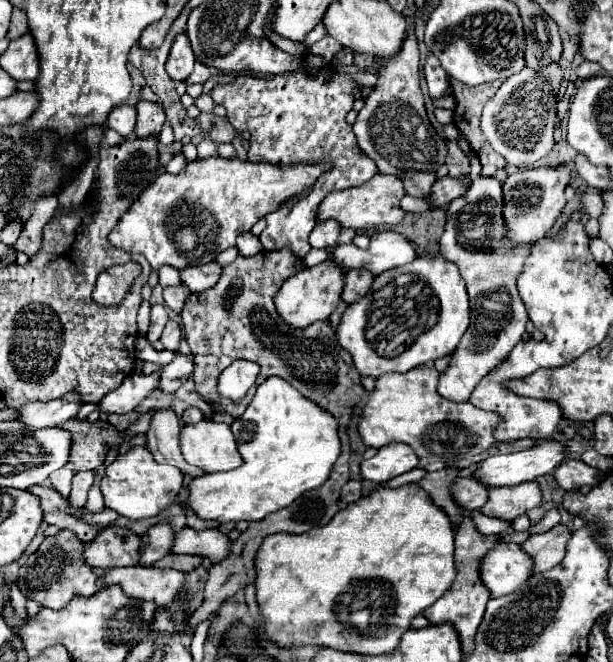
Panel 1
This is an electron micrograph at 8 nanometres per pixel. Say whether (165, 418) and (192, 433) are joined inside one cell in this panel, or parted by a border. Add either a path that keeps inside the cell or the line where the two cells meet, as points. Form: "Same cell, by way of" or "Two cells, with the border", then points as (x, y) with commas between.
Two cells, with the border (183, 424), (182, 431), (180, 431), (179, 436), (181, 454), (189, 464), (192, 464), (193, 466), (200, 468), (204, 473)

